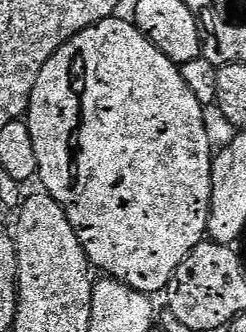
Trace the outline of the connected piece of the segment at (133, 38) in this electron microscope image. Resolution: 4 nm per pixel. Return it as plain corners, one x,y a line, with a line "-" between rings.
121,16
105,18
96,22
86,30
79,32
65,46
43,65
35,84
33,98
30,100
27,111
29,129
37,144
40,157
43,159
43,168
49,174
49,180
60,199
71,199
73,208
79,218
80,227
89,229
87,247
92,265
98,271
105,270
110,277
150,296
157,296
161,289
164,291
170,285
183,260
200,242
206,241
209,232
209,209
213,196
213,160
215,157
214,143
210,142
207,124
204,120
205,106
199,95
185,83
182,67
167,57
163,51
150,40
148,36
132,21
124,22

